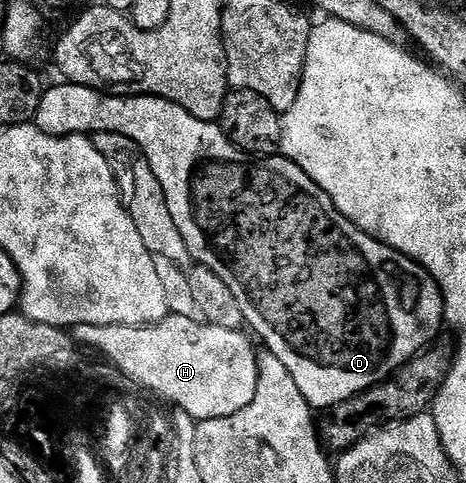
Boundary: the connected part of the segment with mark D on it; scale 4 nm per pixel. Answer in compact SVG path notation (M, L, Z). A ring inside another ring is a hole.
M62 81L59 84L59 87L47 86L43 90L40 109L35 113L33 122L49 135L89 136L91 133L107 131L108 133L120 133L135 143L139 152L148 161L152 173L156 173L156 181L160 181L160 189L164 189L168 209L172 212L172 221L176 221L176 229L180 229L180 237L184 237L184 245L188 245L191 260L199 267L212 269L212 273L216 273L216 277L220 277L220 281L224 281L224 285L228 285L228 289L232 289L232 294L236 296L236 302L240 305L240 313L244 313L246 318L245 326L251 327L249 330L255 336L258 334L266 342L265 350L280 357L284 369L288 369L288 373L292 373L292 381L296 381L296 389L300 389L300 393L304 393L311 408L332 409L336 405L372 389L377 383L383 383L394 372L399 371L409 359L427 350L433 344L430 342L437 337L438 330L443 330L446 306L442 300L442 291L436 285L433 277L418 263L405 258L387 243L373 239L352 221L344 218L328 197L328 193L324 193L324 189L320 189L316 185L316 181L312 181L312 177L308 177L308 173L304 173L304 169L300 169L300 165L296 165L285 157L262 157L257 161L250 162L254 164L230 159L232 144L217 122L200 121L196 117L192 117L192 113L188 113L188 109L180 109L180 105L167 99L161 99L155 95L107 95L105 91L94 91L91 87L76 85L69 81Z

